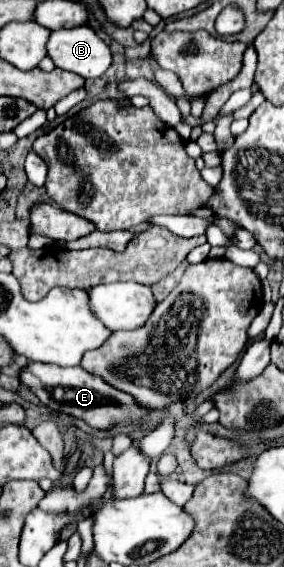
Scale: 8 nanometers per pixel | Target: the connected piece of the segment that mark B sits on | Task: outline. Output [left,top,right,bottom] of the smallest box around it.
[47,26,111,80]

